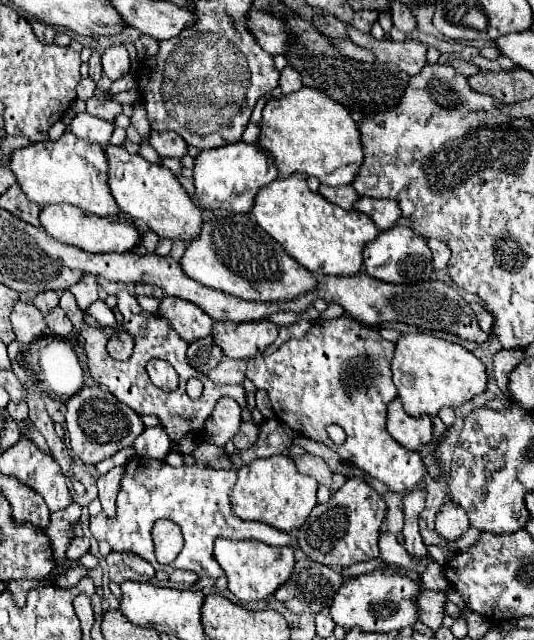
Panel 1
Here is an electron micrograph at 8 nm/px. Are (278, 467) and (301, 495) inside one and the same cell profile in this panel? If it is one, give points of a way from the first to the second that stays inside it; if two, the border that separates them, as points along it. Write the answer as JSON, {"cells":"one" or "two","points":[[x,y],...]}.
{"cells":"one","points":[[299,496]]}

